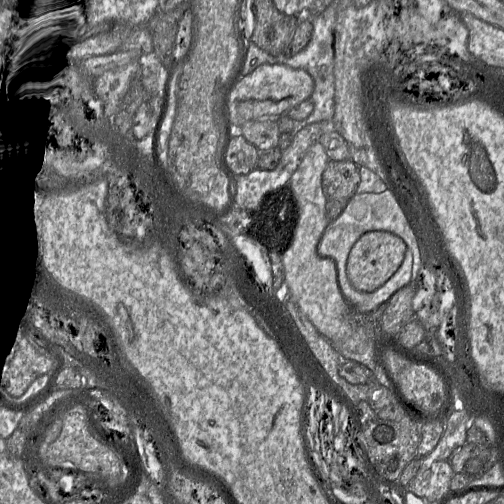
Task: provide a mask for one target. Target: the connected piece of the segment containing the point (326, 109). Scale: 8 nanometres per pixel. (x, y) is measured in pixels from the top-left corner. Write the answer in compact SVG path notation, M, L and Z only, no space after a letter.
M331 3L324 11L311 17L313 32L307 46L293 56L271 55L253 43L247 43L247 55L241 76L247 75L263 64L283 64L307 71L314 80L314 90L310 96L314 108L303 124L331 121L334 116L334 31L337 20L337 3Z

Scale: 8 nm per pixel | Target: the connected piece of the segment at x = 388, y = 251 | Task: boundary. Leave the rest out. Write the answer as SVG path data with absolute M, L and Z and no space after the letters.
M387 231L363 234L352 246L347 259L347 277L360 292L371 293L389 281L402 266L407 247L398 236Z

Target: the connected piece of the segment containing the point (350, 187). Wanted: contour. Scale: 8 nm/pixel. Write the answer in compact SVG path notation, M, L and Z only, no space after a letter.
M350 159L330 160L322 174L322 189L327 200L350 200L359 182L359 167Z

